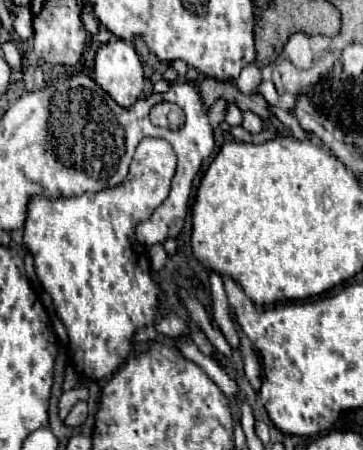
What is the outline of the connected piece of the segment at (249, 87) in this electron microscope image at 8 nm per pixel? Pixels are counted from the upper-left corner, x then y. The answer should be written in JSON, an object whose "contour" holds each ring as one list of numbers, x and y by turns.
{"contour":[[248,65,246,69,242,69,240,77,234,79,234,83,242,93,256,93,260,85,260,69,256,65]]}

